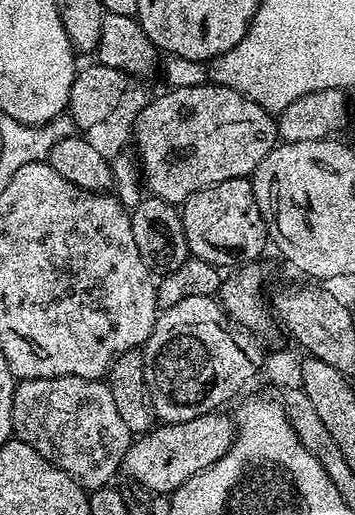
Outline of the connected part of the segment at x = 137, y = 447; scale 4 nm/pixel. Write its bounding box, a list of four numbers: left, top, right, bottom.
[123,411,235,495]

